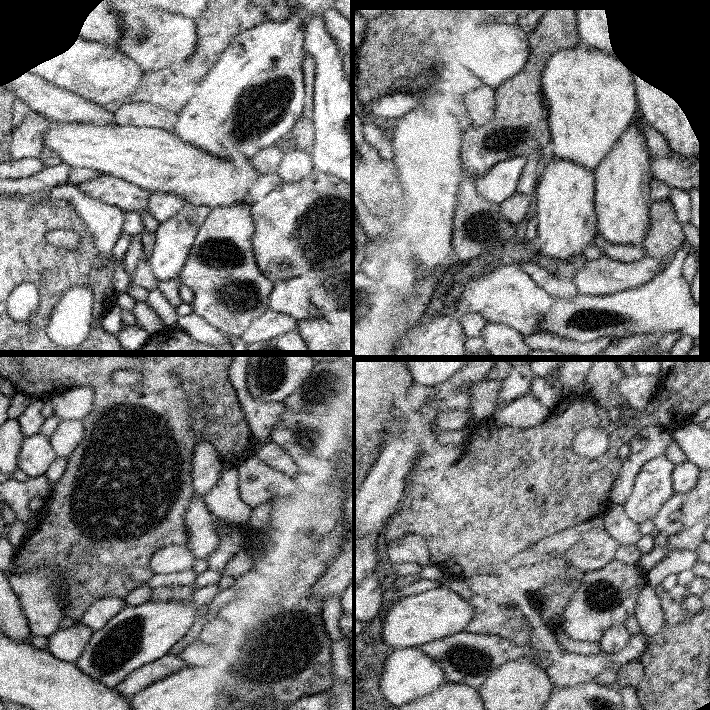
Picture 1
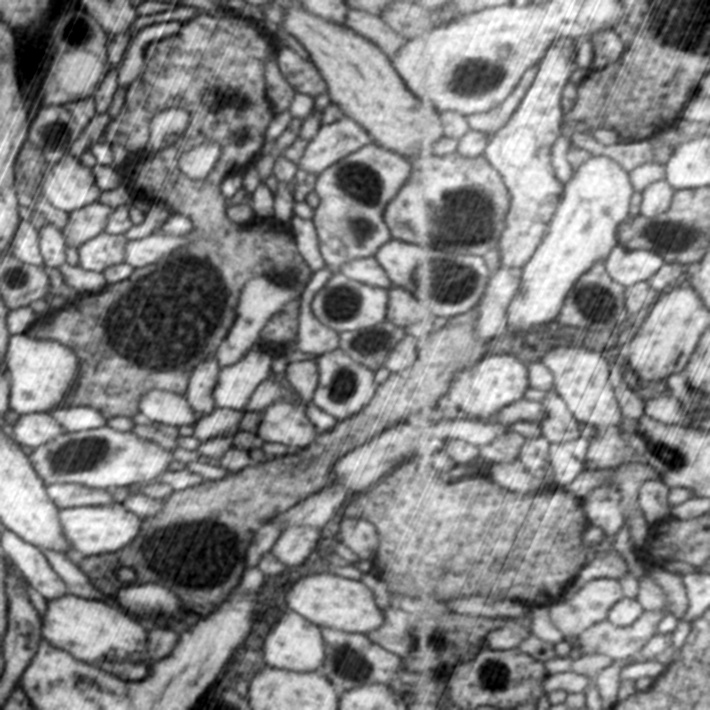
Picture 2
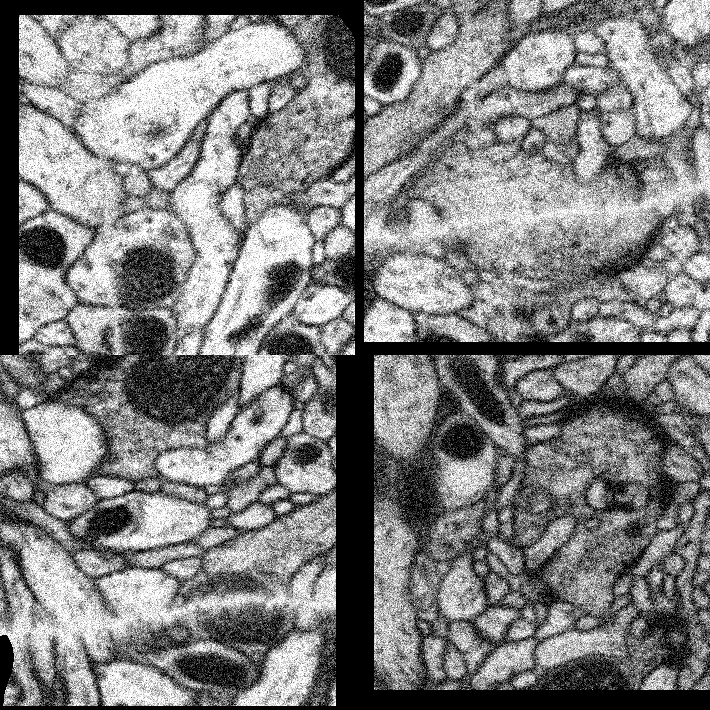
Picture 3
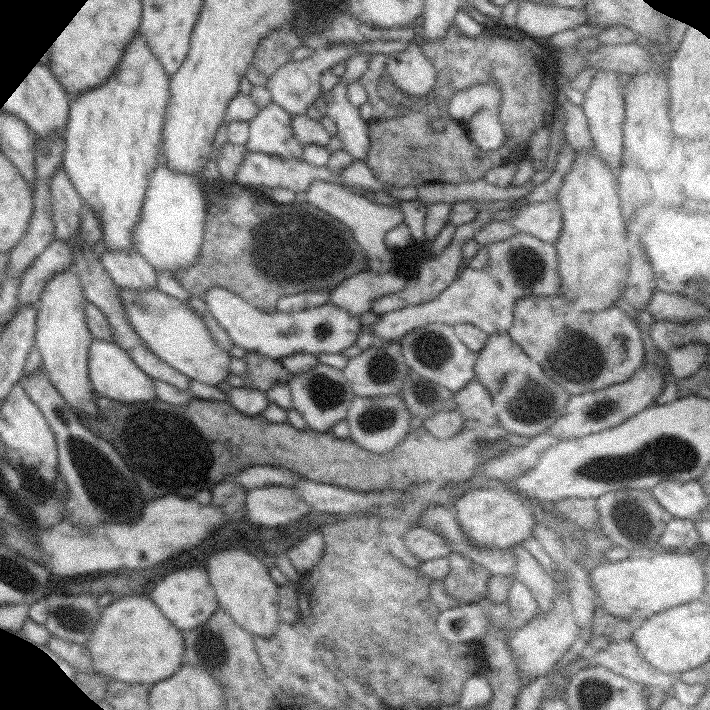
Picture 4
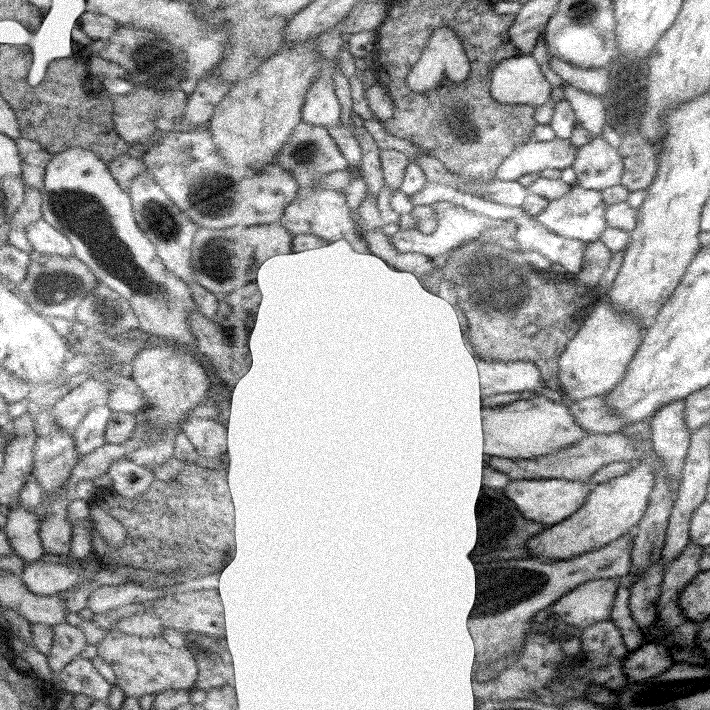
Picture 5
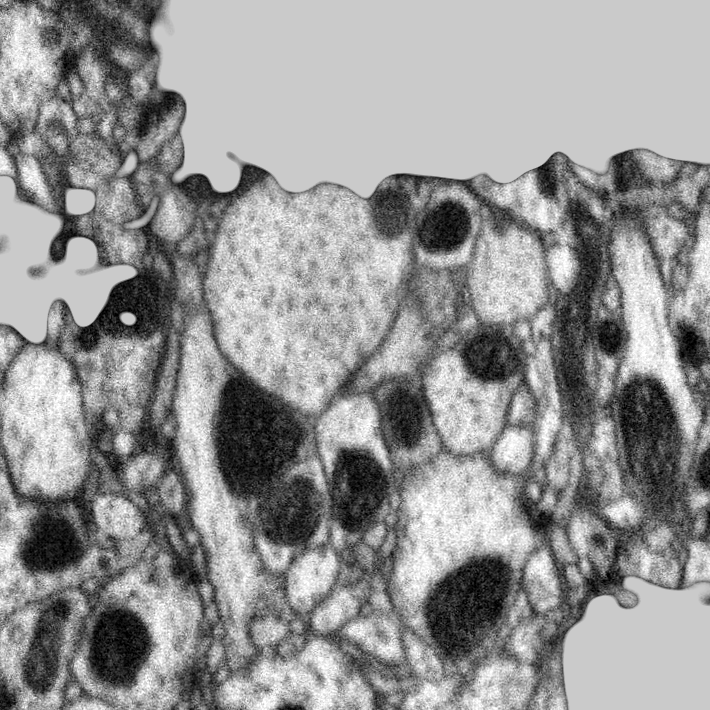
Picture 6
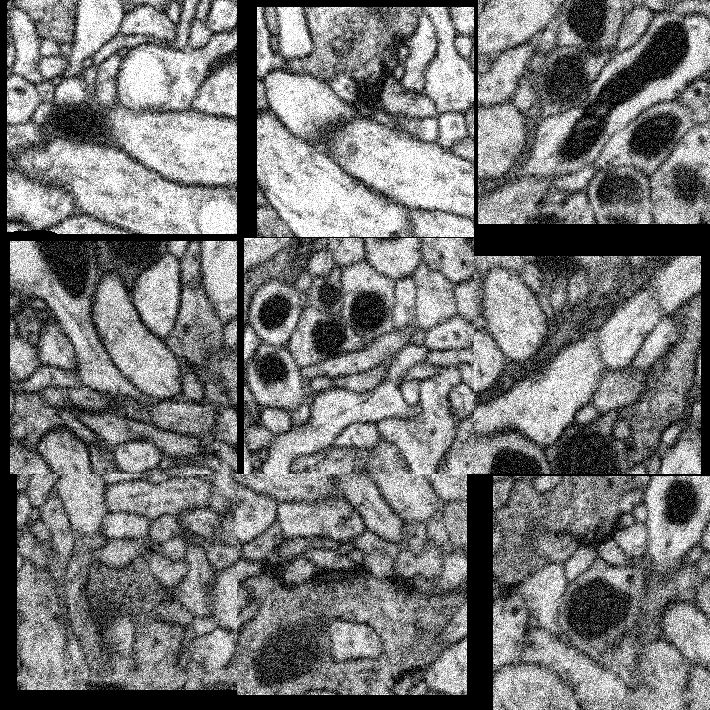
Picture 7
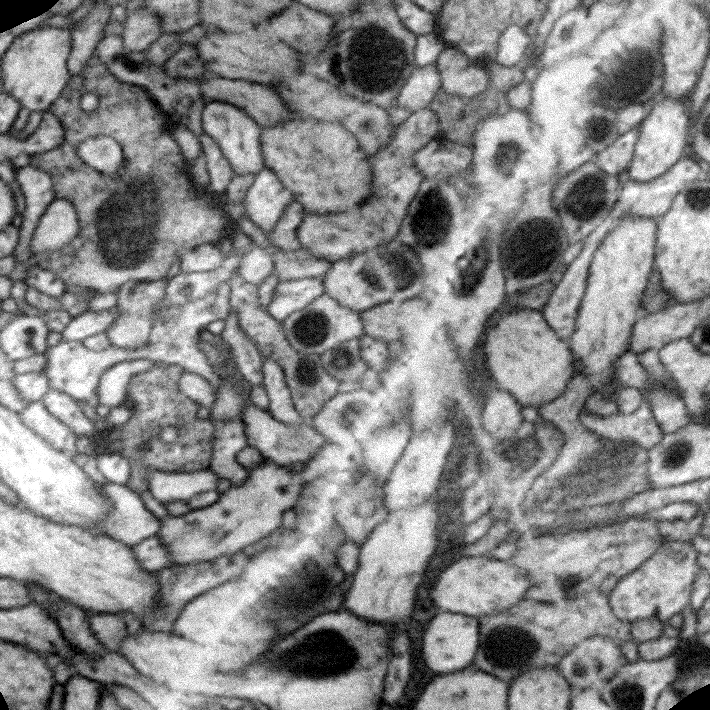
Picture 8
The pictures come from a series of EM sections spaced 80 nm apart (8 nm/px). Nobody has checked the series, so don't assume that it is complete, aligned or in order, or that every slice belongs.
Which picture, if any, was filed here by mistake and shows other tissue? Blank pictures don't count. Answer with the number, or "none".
6

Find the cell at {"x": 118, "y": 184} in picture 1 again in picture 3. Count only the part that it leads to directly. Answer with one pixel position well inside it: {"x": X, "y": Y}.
{"x": 679, "y": 467}

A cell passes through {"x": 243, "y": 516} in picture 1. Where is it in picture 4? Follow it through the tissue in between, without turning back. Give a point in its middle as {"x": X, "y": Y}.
{"x": 327, "y": 328}

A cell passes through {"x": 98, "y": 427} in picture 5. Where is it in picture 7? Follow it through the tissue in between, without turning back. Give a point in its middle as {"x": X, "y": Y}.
{"x": 203, "y": 521}

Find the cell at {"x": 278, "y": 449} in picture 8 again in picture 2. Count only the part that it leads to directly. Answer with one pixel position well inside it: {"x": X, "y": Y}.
{"x": 284, "y": 423}

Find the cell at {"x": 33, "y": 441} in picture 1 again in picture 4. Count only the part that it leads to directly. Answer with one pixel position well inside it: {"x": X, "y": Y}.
{"x": 256, "y": 170}

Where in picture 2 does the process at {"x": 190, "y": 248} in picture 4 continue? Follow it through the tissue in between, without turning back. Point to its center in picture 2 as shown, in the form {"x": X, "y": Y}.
{"x": 41, "y": 373}

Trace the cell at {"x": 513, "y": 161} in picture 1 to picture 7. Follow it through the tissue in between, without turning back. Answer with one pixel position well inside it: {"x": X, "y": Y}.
{"x": 635, "y": 19}

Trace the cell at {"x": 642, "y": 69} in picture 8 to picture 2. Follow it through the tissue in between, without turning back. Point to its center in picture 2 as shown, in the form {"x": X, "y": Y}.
{"x": 681, "y": 236}

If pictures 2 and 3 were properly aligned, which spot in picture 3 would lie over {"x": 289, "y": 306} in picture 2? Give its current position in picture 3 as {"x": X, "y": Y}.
{"x": 301, "y": 357}

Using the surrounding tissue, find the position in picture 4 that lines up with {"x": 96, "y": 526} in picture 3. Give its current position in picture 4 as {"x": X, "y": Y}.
{"x": 127, "y": 300}

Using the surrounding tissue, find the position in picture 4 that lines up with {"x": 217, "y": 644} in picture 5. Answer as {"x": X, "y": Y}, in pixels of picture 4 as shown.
{"x": 282, "y": 698}

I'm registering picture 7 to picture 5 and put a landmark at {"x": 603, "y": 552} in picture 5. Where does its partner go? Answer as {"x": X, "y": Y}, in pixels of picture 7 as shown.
{"x": 107, "y": 360}

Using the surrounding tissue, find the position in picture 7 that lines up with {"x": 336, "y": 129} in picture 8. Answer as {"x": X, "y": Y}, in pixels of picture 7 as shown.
{"x": 548, "y": 676}

